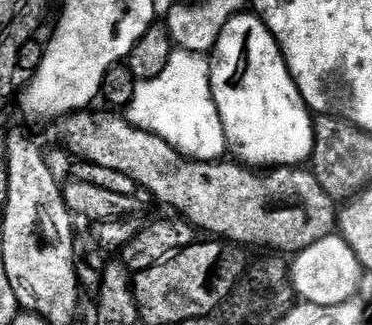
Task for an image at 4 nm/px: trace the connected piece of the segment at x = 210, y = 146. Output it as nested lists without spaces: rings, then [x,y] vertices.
[[[174,49],[165,70],[159,76],[138,81],[134,86],[136,87],[135,92],[129,104],[129,112],[127,112],[129,122],[166,140],[176,149],[178,146],[187,146],[187,144],[183,144],[185,140],[191,142],[191,138],[195,138],[195,136],[191,136],[191,134],[195,134],[193,132],[195,128],[191,128],[191,126],[197,122],[197,152],[201,152],[201,154],[196,154],[193,160],[198,162],[220,161],[226,155],[224,152],[227,152],[228,144],[224,136],[224,126],[220,122],[220,114],[212,100],[211,65],[206,55]]]

